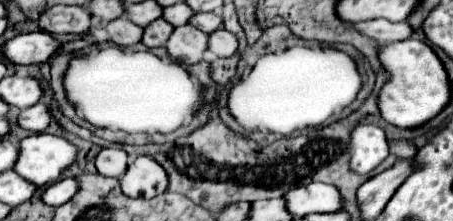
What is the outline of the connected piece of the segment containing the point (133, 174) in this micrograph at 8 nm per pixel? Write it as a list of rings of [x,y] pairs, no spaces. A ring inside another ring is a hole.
[[[137,157],[121,179],[121,189],[129,197],[151,199],[155,195],[165,193],[167,189],[167,173],[153,157]]]

